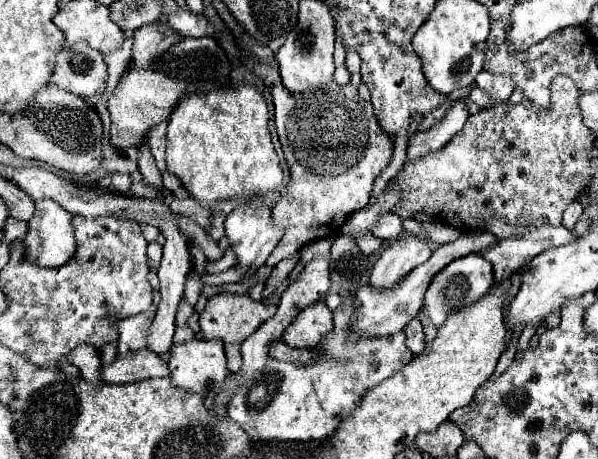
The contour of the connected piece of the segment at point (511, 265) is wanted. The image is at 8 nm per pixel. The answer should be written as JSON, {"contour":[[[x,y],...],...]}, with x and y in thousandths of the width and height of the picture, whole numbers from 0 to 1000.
{"contour":[[[846,519],[833,523],[826,540],[816,540],[816,549],[806,549],[806,558],[823,571],[829,614],[849,606],[856,593],[863,593],[876,571],[883,571],[890,558],[896,558],[906,540],[906,532],[893,519]]]}

